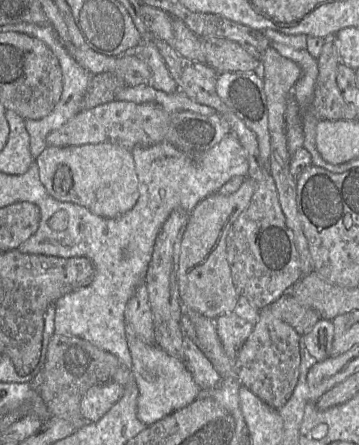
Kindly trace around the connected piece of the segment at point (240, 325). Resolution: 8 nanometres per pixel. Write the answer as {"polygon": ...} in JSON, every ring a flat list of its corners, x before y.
{"polygon":[[225,313,215,318,217,333,225,353,236,359,239,349,247,340,254,325,234,313]]}

